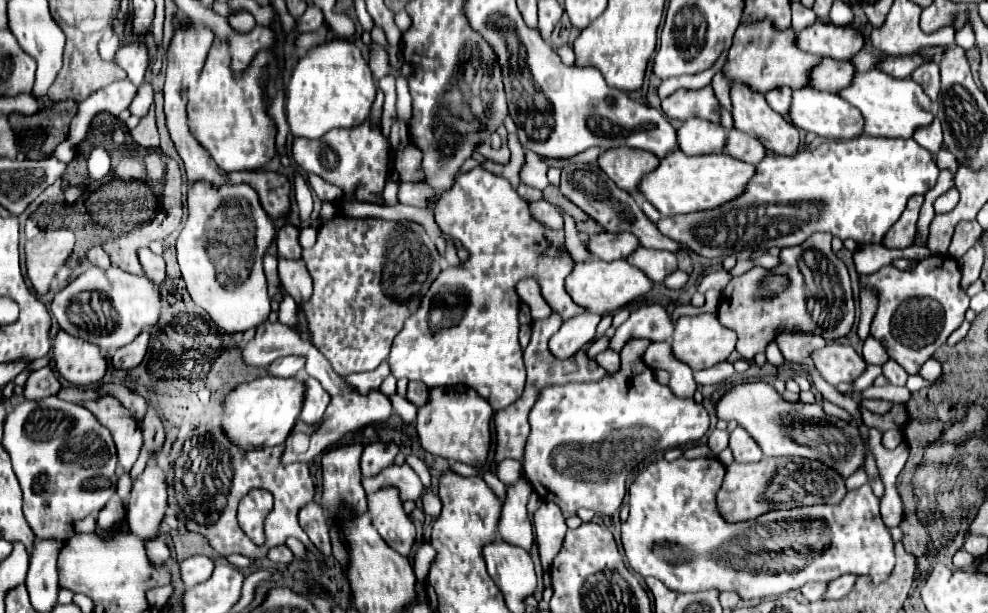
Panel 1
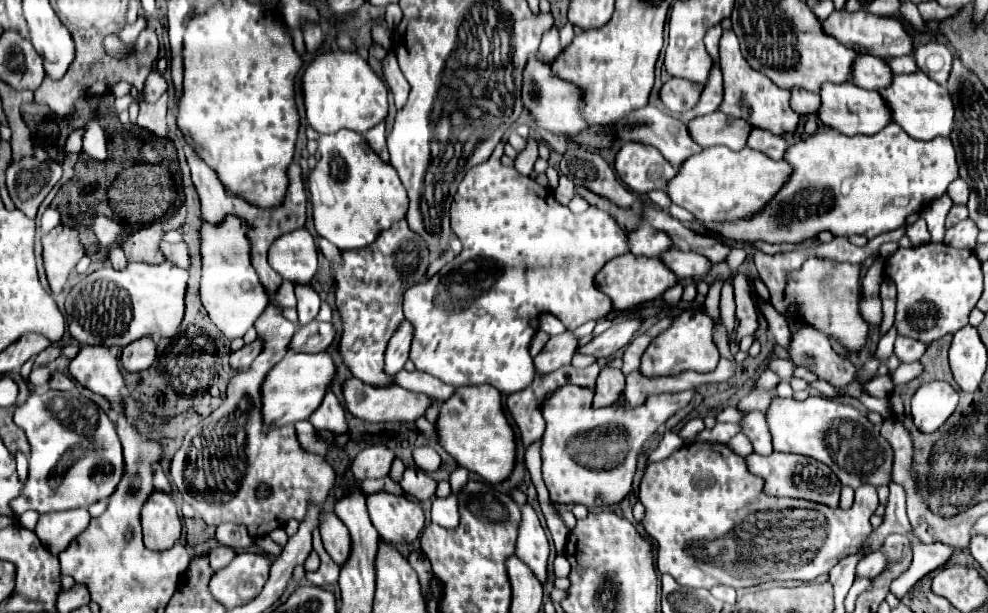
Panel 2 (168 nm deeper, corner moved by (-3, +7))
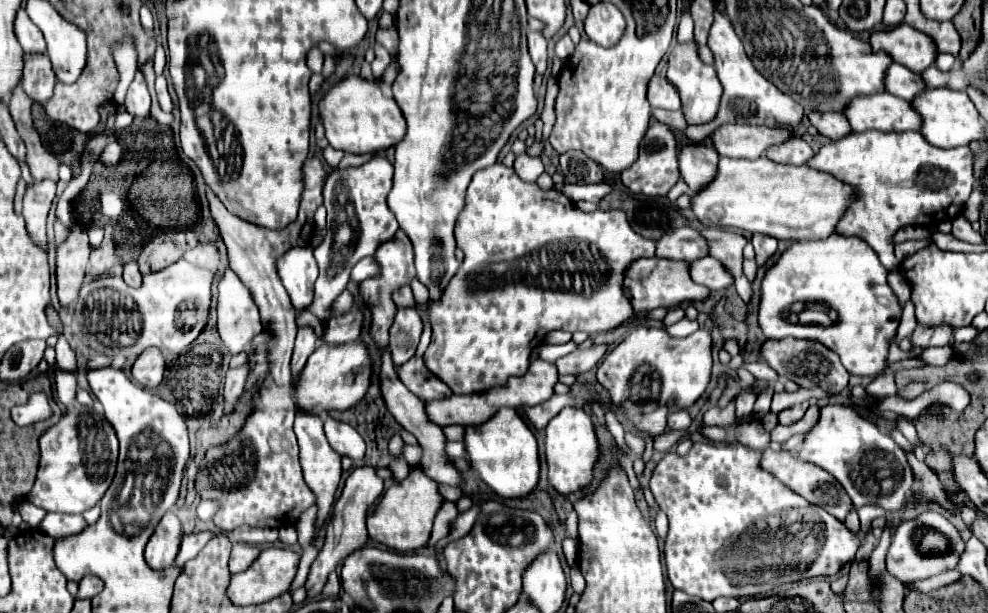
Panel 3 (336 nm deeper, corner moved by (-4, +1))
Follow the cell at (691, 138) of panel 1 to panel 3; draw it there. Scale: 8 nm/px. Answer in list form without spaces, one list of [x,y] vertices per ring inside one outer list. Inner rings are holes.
[[[722,125],[712,135],[714,147],[720,157],[732,159],[758,159],[768,147],[784,143],[792,137],[788,129],[780,127],[750,127],[750,125]]]

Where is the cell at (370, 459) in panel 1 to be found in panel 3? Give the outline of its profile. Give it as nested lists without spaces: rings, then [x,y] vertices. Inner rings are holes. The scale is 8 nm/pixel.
[[[356,467],[348,479],[346,485],[342,489],[342,495],[338,497],[338,501],[334,503],[334,509],[330,513],[330,523],[326,529],[326,537],[324,537],[324,547],[318,553],[316,561],[310,567],[310,575],[306,581],[306,593],[308,597],[318,597],[322,593],[322,587],[328,581],[328,575],[342,565],[344,557],[348,557],[350,553],[362,549],[364,545],[368,545],[368,531],[366,531],[366,515],[372,509],[372,505],[378,501],[378,497],[384,491],[384,481],[376,475],[376,471],[372,467]]]

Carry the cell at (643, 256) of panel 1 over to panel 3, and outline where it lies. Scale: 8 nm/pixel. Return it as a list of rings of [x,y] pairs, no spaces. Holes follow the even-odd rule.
[[[704,257],[702,261],[690,263],[690,275],[694,277],[696,283],[706,285],[712,291],[732,287],[732,283],[734,283],[728,269],[716,257]]]

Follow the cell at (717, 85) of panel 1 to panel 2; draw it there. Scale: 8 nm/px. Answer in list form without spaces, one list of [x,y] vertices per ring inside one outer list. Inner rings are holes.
[[[721,25],[711,27],[711,29],[707,31],[707,35],[705,35],[705,47],[707,47],[707,53],[711,55],[711,59],[713,59],[715,65],[719,65],[719,39],[721,39],[721,35],[723,35]]]

